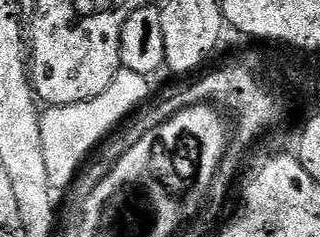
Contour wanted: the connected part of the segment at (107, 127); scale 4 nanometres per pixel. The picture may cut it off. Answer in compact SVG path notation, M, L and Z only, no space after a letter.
M120 69L115 79L97 97L68 106L47 106L41 114L41 140L45 152L45 168L49 168L52 187L67 186L76 181L85 159L95 147L131 117L148 98L153 89L144 75L132 70Z

